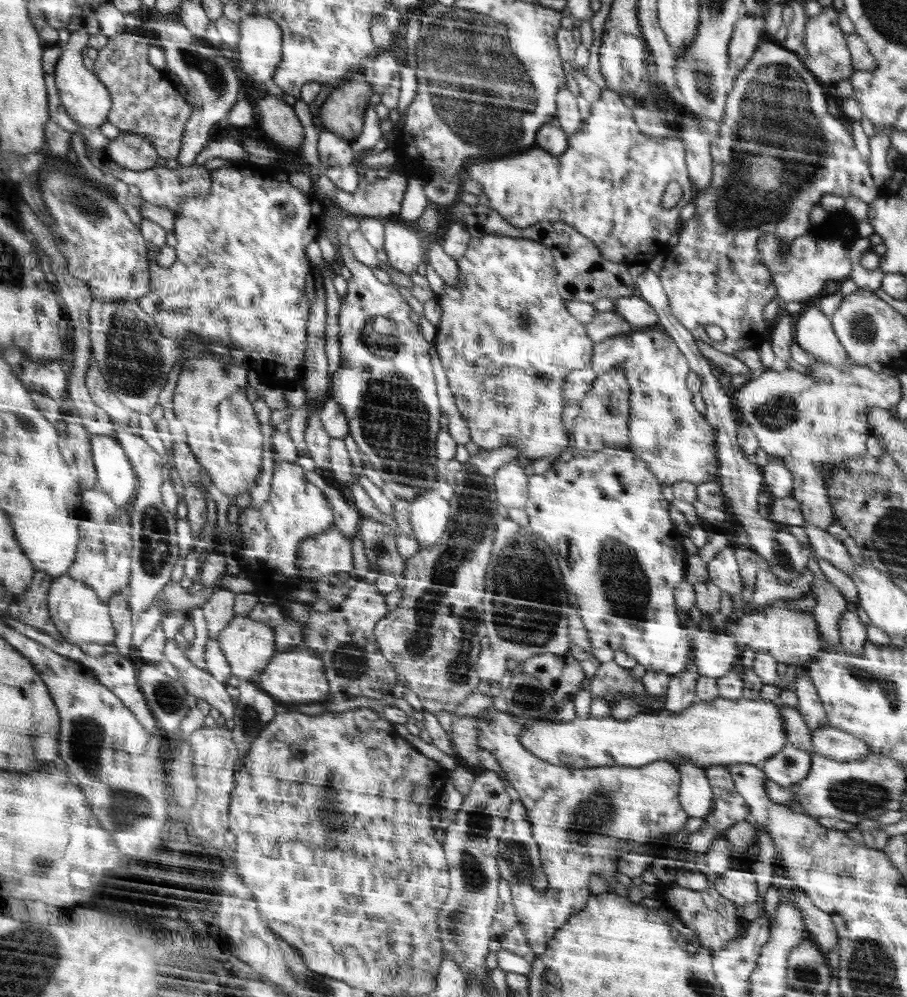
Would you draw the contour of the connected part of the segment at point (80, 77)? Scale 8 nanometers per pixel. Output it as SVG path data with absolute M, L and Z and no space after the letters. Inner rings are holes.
M84 26L72 32L68 44L64 45L65 51L59 62L56 77L57 86L68 113L84 127L102 128L104 124L109 122L115 107L115 98L112 97L112 92L108 86L100 80L99 73L86 68L86 64L84 64L85 51L89 48L92 35Z

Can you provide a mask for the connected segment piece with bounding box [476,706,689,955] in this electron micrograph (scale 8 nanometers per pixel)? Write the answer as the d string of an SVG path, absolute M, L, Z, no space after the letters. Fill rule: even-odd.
M494 706L481 713L487 712L494 717L490 725L476 716L479 747L488 750L496 758L514 790L518 792L519 800L526 806L533 838L539 847L541 869L547 876L548 886L544 892L536 891L531 885L510 885L515 913L519 923L523 925L527 943L537 955L543 955L556 931L566 924L575 912L582 911L582 908L587 906L591 895L590 876L600 876L609 884L609 890L614 892L613 886L616 887L618 883L614 874L622 848L634 850L636 846L642 846L662 834L676 834L684 830L689 816L680 800L680 762L656 759L654 763L645 764L643 767L561 767L542 760L524 748L519 735L525 726L512 721L511 713L500 713Z

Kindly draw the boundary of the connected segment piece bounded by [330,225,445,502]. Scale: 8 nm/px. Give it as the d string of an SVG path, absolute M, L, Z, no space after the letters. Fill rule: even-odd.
M336 226L336 234L339 240L340 256L342 256L343 265L350 270L352 277L347 280L348 290L346 296L341 301L338 324L339 345L341 352L340 368L336 370L334 382L330 383L331 395L344 412L348 421L349 434L355 440L360 452L364 452L370 461L370 465L376 470L382 472L382 480L385 482L383 489L392 497L403 498L410 502L412 499L418 498L422 491L434 489L434 480L436 480L436 451L435 444L437 434L440 430L444 430L444 412L440 408L440 398L438 398L438 386L436 386L436 374L432 368L432 358L430 358L430 348L434 342L428 342L422 334L420 323L416 323L416 308L412 308L412 304L408 304L408 296L404 296L404 292L400 292L399 286L384 284L376 279L376 267L370 268L361 262L358 262L348 246L348 235L342 226Z

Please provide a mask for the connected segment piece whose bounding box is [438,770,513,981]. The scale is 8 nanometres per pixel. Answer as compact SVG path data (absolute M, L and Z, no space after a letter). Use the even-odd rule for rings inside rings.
M487 770L475 777L454 821L444 823L448 826L444 832L444 848L448 848L450 894L438 916L443 952L456 961L463 974L483 976L485 981L490 979L484 968L484 958L488 954L490 924L494 922L501 877L498 865L499 840L512 802L498 773Z

